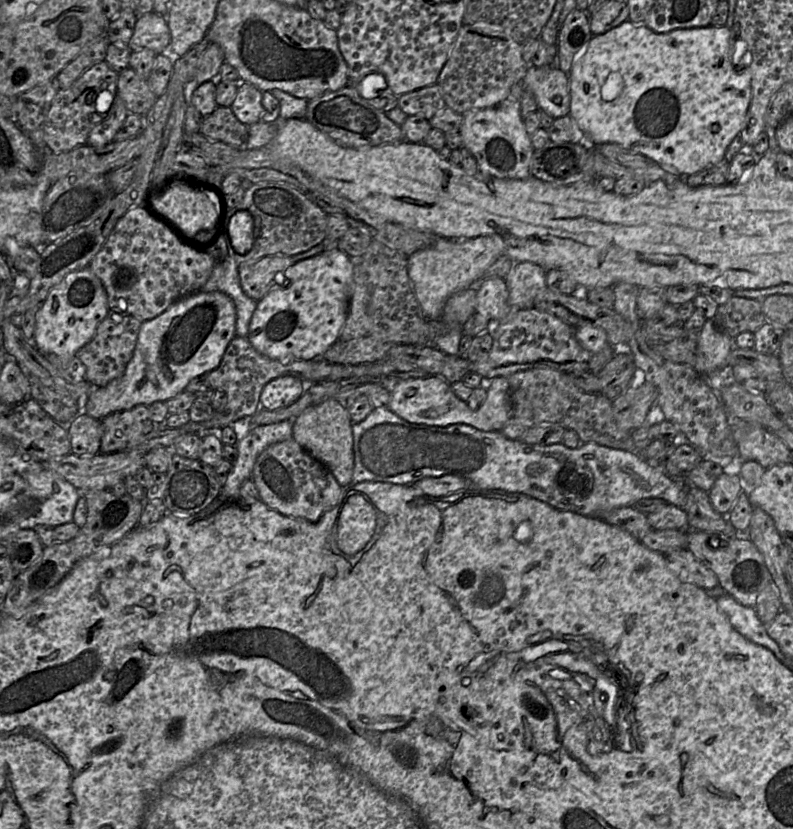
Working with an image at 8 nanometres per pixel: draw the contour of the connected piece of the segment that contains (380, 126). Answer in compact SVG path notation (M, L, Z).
M355 84L346 85L337 91L309 100L306 120L343 147L380 146L404 140L401 127L363 98Z

